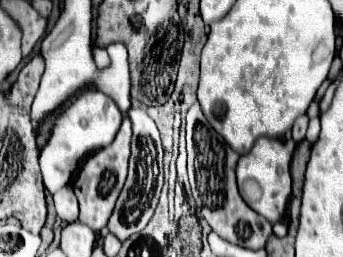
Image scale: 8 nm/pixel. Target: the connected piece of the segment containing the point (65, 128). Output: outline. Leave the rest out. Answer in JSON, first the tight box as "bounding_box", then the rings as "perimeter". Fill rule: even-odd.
{"bounding_box":[39,89,121,193],"perimeter":[[[85,89],[77,95],[77,99],[59,113],[59,117],[55,119],[55,127],[51,131],[51,137],[45,145],[45,149],[41,151],[39,163],[41,163],[41,173],[43,173],[43,183],[45,187],[55,193],[59,191],[63,185],[69,183],[73,171],[77,169],[79,161],[91,153],[97,151],[105,145],[109,145],[121,125],[121,111],[117,109],[117,105],[113,103],[111,97],[103,95],[101,91],[95,89]]]}

